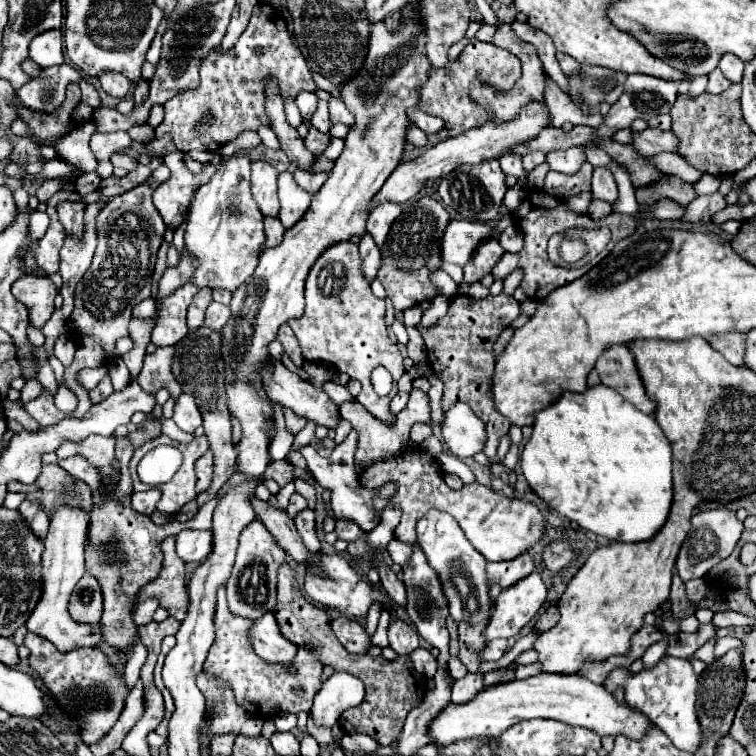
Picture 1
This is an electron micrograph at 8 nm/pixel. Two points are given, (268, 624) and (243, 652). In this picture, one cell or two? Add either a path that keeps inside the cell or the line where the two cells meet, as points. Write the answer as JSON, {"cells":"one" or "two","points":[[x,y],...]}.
{"cells":"two","points":[[252,622],[253,626],[249,629],[249,639],[252,641],[259,659],[262,659],[263,663],[283,668]]}

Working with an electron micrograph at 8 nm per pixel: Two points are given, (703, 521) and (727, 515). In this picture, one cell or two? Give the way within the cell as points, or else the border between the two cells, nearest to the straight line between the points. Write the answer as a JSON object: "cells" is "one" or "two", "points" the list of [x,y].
{"cells":"one","points":[[715,519]]}

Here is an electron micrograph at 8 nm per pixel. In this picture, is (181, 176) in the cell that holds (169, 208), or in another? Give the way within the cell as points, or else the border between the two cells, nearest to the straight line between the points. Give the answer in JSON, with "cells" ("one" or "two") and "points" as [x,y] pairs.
{"cells":"one","points":[[174,192]]}

